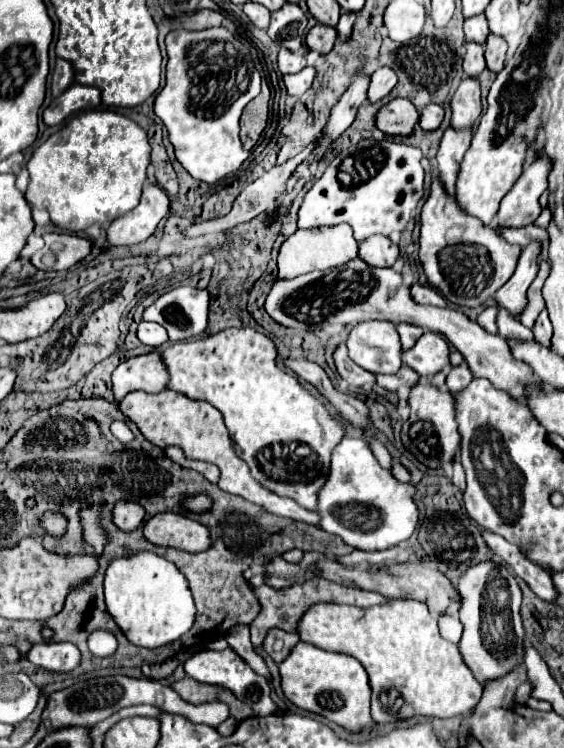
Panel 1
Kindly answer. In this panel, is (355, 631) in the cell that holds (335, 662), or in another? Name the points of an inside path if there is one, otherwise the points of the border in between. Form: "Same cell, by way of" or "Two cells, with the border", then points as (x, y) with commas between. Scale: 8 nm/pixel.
Two cells, with the border (301, 641), (310, 643), (323, 651), (350, 655), (363, 665), (368, 673), (372, 689), (371, 715), (376, 722)

